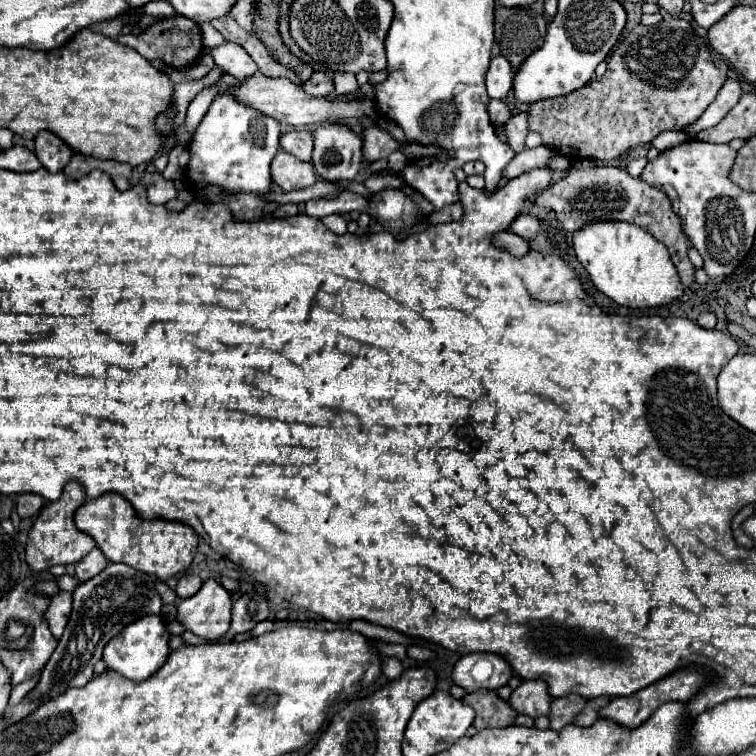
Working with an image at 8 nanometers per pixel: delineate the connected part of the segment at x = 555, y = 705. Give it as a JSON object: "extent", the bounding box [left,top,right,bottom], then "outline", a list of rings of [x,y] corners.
{"extent":[551,695,587,729],"outline":[[[567,695],[567,697],[559,697],[551,703],[551,729],[561,729],[569,723],[573,723],[573,719],[585,709],[587,699],[579,697],[579,695]]]}

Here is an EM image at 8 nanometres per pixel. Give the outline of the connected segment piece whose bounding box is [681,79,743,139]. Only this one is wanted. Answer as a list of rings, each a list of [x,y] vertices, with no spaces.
[[[727,79],[723,83],[723,87],[719,89],[715,101],[705,109],[705,113],[695,121],[691,123],[687,129],[681,129],[687,137],[697,137],[697,133],[701,133],[703,129],[709,129],[709,127],[715,127],[739,101],[741,97],[741,85],[737,79]]]

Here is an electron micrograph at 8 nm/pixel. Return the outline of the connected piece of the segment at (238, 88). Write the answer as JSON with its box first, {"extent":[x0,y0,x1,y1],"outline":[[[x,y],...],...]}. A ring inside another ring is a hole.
{"extent":[215,75,377,127],"outline":[[[265,75],[247,77],[237,85],[227,85],[223,79],[219,79],[215,83],[215,87],[217,87],[219,93],[235,95],[235,99],[239,99],[241,103],[247,103],[247,107],[255,107],[257,111],[263,111],[265,115],[277,119],[283,127],[305,127],[305,125],[313,125],[313,123],[321,123],[321,121],[335,121],[339,117],[365,117],[365,115],[375,117],[377,115],[377,109],[375,109],[375,103],[373,103],[375,91],[373,91],[371,85],[363,85],[359,89],[359,93],[365,93],[369,97],[369,101],[363,103],[363,105],[357,105],[357,103],[331,105],[329,97],[317,99],[317,97],[305,95],[303,89],[295,83],[291,83],[289,79],[271,79],[271,77],[265,77]]]}

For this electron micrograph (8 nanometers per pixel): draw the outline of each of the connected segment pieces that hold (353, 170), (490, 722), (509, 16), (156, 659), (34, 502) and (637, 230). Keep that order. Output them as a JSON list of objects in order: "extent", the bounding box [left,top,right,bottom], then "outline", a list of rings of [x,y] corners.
[{"extent":[313,123,361,181],"outline":[[[329,123],[313,133],[313,167],[325,181],[353,179],[361,169],[361,137],[345,123]]]},{"extent":[461,689,517,731],"outline":[[[479,689],[475,693],[467,693],[461,699],[465,705],[473,707],[477,717],[473,721],[473,727],[477,731],[483,729],[499,729],[499,727],[509,727],[515,723],[517,711],[511,707],[509,701],[501,699],[497,691],[487,691]]]},{"extent":[495,7,547,71],"outline":[[[497,7],[495,9],[495,41],[501,47],[503,57],[513,65],[513,69],[517,71],[523,63],[523,59],[527,59],[527,55],[535,53],[547,35],[547,23],[541,15],[537,15],[533,9],[529,7]]]},{"extent":[103,615,169,681],"outline":[[[149,615],[147,619],[139,619],[125,627],[111,643],[107,643],[103,651],[103,661],[109,671],[119,673],[129,681],[145,681],[149,679],[167,659],[169,655],[169,633],[165,629],[165,621],[157,615]]]},{"extent":[17,493,45,519],"outline":[[[31,493],[19,495],[19,499],[17,499],[17,513],[19,513],[21,519],[29,519],[35,513],[41,511],[43,503],[45,503],[45,499],[39,497],[39,495],[31,495]]]},{"extent":[573,221,683,309],"outline":[[[595,221],[573,233],[573,249],[579,263],[587,269],[593,285],[619,305],[641,309],[657,307],[677,299],[683,293],[677,269],[673,267],[667,249],[651,239],[641,227],[623,221]]]}]

